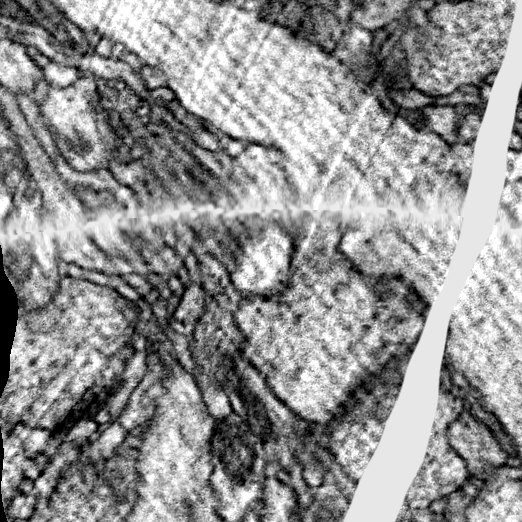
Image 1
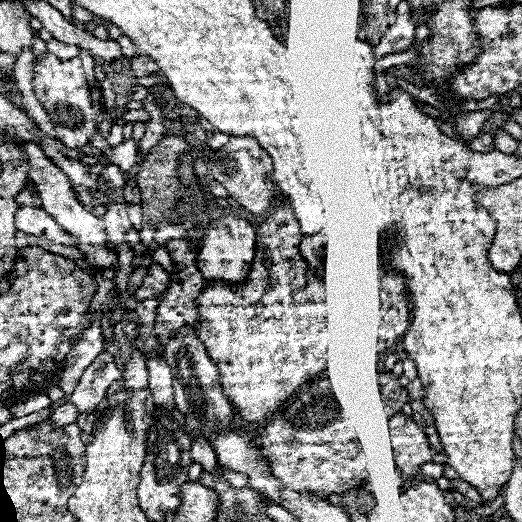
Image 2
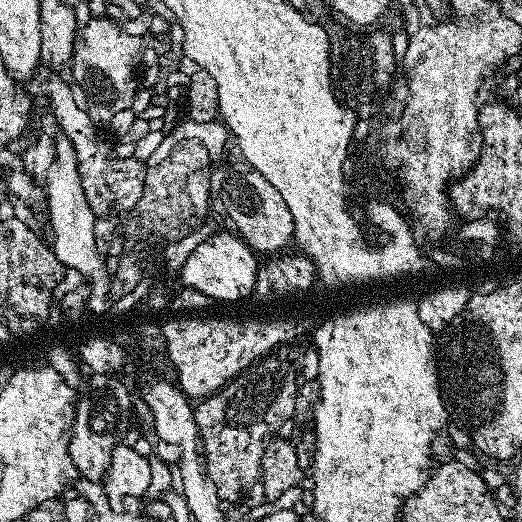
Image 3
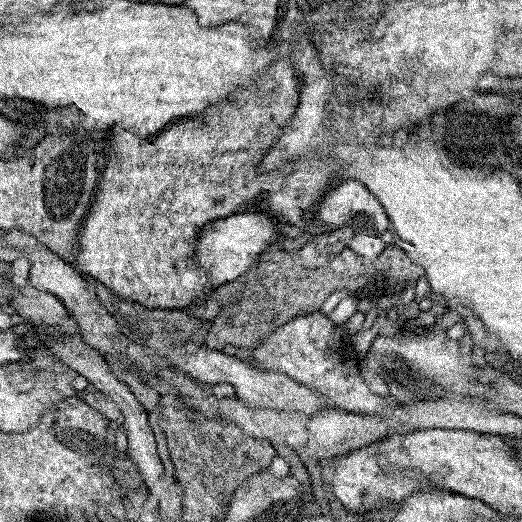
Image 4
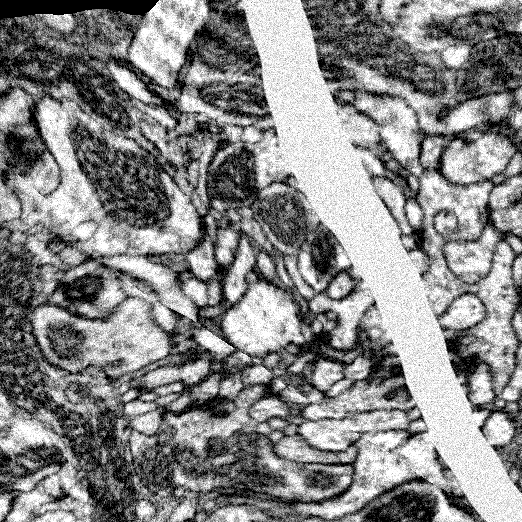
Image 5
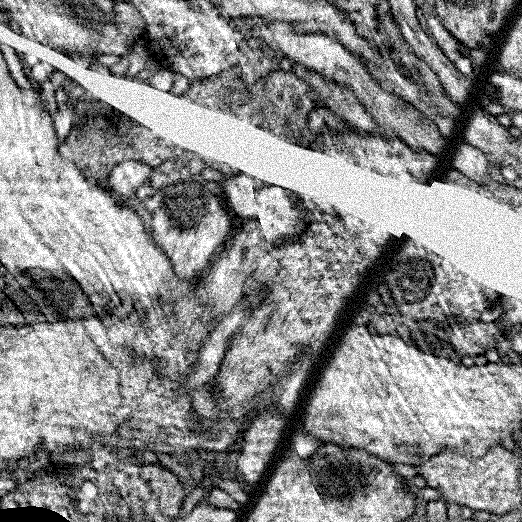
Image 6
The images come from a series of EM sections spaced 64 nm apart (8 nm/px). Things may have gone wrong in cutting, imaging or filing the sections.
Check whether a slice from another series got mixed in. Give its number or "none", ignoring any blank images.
5

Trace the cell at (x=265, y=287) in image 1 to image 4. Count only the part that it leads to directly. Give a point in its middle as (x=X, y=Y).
(x=228, y=248)

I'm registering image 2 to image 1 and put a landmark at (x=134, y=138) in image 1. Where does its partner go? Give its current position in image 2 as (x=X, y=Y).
(x=127, y=121)

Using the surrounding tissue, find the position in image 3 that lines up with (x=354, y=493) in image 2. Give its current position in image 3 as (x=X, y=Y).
(x=240, y=501)

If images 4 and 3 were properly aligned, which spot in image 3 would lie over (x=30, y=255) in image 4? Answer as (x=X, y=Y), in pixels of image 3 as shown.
(x=189, y=444)

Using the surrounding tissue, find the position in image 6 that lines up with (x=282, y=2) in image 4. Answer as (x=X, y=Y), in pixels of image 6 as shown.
(x=233, y=456)

